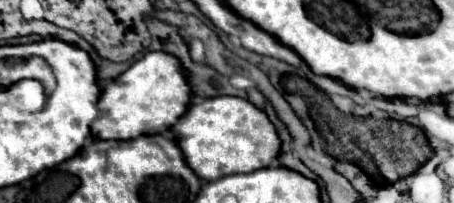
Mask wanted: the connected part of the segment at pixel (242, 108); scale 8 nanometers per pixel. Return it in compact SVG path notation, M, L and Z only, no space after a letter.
M212 97L190 105L184 117L172 127L186 161L204 181L216 181L224 175L250 173L270 167L280 155L280 137L268 115L242 97Z

